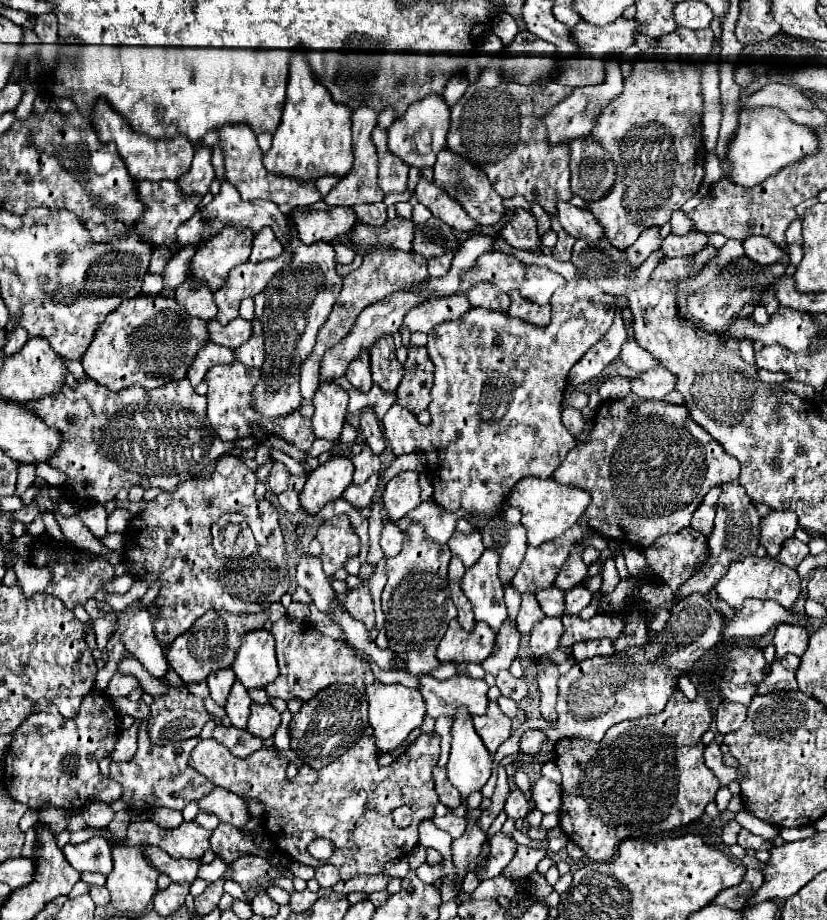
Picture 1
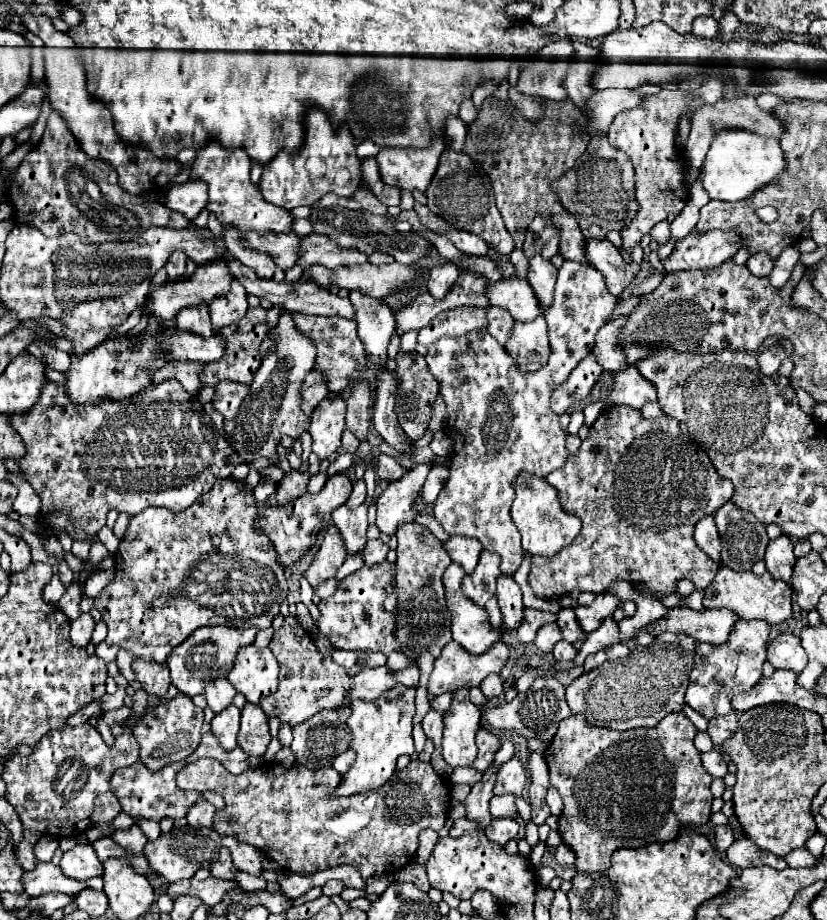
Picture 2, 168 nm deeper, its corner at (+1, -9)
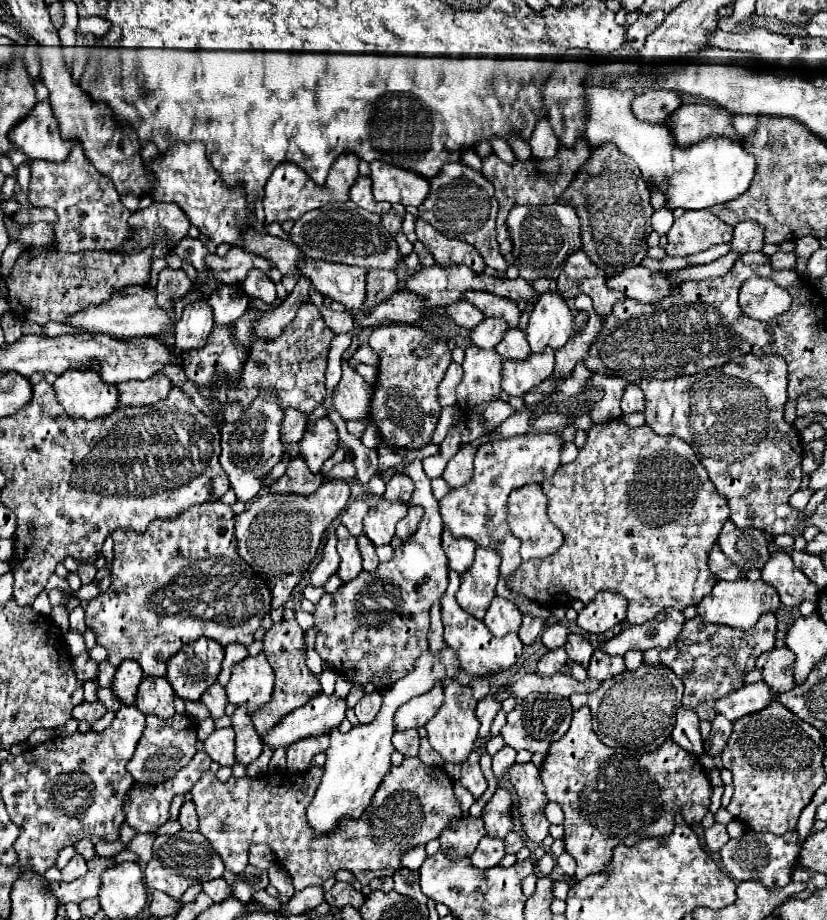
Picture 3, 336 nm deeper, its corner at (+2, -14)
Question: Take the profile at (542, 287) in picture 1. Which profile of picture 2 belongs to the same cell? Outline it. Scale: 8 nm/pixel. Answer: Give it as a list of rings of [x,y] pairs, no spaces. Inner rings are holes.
[[[506,278],[486,288],[486,298],[490,306],[498,306],[510,312],[514,320],[530,322],[540,316],[540,304],[528,284],[528,280]]]

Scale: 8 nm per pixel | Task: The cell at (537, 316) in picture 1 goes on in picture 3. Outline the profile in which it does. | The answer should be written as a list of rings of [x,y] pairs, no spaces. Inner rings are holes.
[[[545,347],[541,353],[529,353],[523,361],[503,361],[503,391],[521,397],[553,373],[553,349]]]

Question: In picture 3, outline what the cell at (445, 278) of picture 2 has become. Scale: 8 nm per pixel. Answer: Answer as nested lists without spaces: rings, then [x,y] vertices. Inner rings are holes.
[[[459,299],[457,303],[445,305],[447,315],[463,329],[471,329],[477,323],[481,323],[481,317],[485,317],[477,307],[473,307],[473,303],[469,303],[467,299]]]

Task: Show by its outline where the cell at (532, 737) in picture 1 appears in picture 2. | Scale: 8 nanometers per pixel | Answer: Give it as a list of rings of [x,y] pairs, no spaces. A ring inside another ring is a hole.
[[[514,756],[508,762],[504,762],[500,766],[498,772],[498,780],[494,786],[494,796],[502,796],[502,794],[512,794],[512,796],[522,796],[526,784],[526,768],[524,764]]]

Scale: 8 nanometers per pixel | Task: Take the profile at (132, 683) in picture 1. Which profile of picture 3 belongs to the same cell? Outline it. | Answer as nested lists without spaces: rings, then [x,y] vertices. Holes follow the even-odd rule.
[[[95,701],[95,703],[81,703],[73,709],[73,717],[79,719],[79,721],[87,721],[87,723],[95,723],[99,717],[103,717],[107,713],[105,705],[101,701]]]

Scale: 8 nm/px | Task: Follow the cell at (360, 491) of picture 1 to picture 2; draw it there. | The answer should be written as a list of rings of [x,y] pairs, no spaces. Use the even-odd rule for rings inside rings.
[[[362,504],[356,510],[346,510],[340,506],[334,510],[332,520],[342,534],[348,554],[360,554],[366,544],[366,526],[368,526],[368,506]]]

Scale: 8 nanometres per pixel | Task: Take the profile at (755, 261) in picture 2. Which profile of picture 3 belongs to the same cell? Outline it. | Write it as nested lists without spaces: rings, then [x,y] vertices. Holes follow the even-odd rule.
[[[777,251],[775,255],[769,257],[769,265],[771,265],[771,269],[775,269],[775,271],[779,271],[779,269],[793,269],[793,265],[795,265],[795,253]]]

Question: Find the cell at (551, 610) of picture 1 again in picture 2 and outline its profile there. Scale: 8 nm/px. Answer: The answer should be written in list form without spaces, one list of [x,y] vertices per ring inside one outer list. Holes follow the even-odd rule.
[[[562,608],[562,610],[558,612],[558,620],[556,620],[556,624],[560,626],[562,636],[564,636],[568,642],[576,644],[578,640],[584,638],[584,632],[582,632],[582,628],[578,626],[578,622],[576,622],[576,614],[574,614],[572,608]]]

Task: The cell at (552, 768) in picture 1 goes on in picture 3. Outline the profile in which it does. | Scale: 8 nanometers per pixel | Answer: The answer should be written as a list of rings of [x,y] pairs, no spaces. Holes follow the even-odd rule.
[[[549,803],[549,805],[545,807],[545,817],[547,817],[553,825],[563,823],[563,811],[561,811],[561,807],[557,807],[557,803]]]

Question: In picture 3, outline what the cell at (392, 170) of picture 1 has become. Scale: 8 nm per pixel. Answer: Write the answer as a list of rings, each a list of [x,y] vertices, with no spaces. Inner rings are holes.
[[[361,175],[355,185],[351,187],[351,193],[349,193],[349,199],[353,203],[357,203],[359,207],[371,211],[371,213],[377,213],[377,215],[383,215],[385,211],[391,209],[391,203],[387,201],[375,201],[373,199],[373,191],[371,191],[371,183],[369,183],[369,177]]]

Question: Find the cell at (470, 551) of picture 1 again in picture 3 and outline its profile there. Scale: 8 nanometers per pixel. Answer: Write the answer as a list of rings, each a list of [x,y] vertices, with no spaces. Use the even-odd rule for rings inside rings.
[[[443,531],[441,537],[443,537],[443,551],[449,559],[449,567],[457,573],[465,573],[473,565],[477,545],[465,537],[457,539],[457,537],[449,535],[449,531]]]

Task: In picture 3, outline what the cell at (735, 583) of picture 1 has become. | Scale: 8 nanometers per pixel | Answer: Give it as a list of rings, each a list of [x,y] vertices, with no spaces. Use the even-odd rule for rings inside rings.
[[[737,579],[737,581],[717,581],[713,591],[705,595],[697,605],[697,613],[707,623],[719,623],[719,625],[737,627],[737,629],[751,629],[763,613],[775,613],[779,605],[781,605],[779,595],[775,587],[771,587],[769,583]]]

